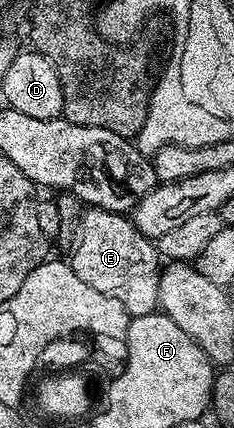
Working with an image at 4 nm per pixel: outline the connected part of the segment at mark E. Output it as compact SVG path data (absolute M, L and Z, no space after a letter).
M99 209L82 213L71 251L71 265L75 276L79 276L79 280L83 280L83 284L88 284L90 288L95 288L107 296L115 296L115 300L119 300L119 304L123 304L123 308L127 308L127 312L134 318L152 314L158 309L157 297L162 267L157 266L157 262L159 263L159 255L156 245L146 234L139 232L132 217Z

